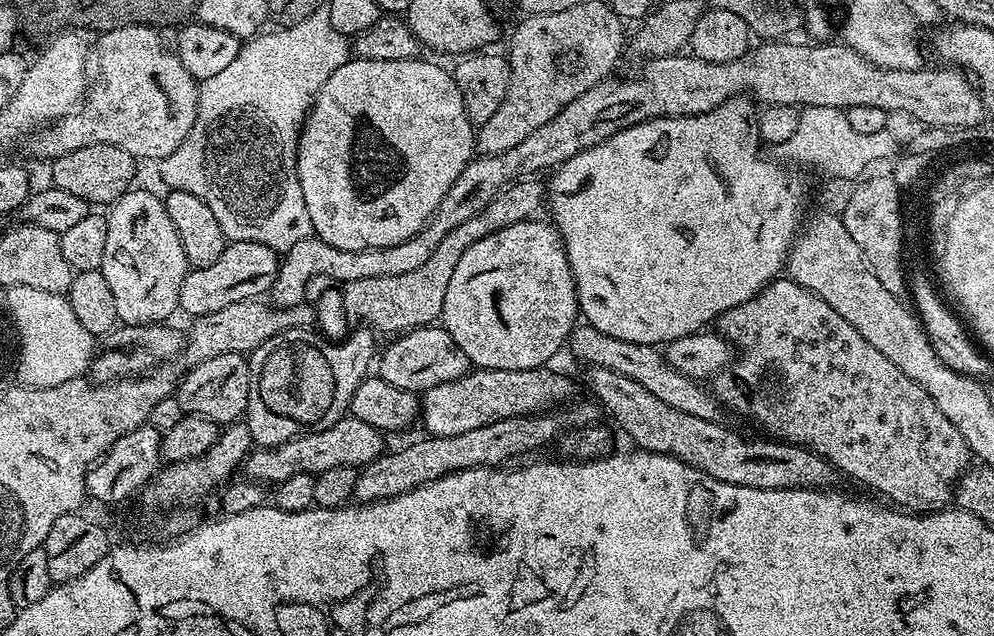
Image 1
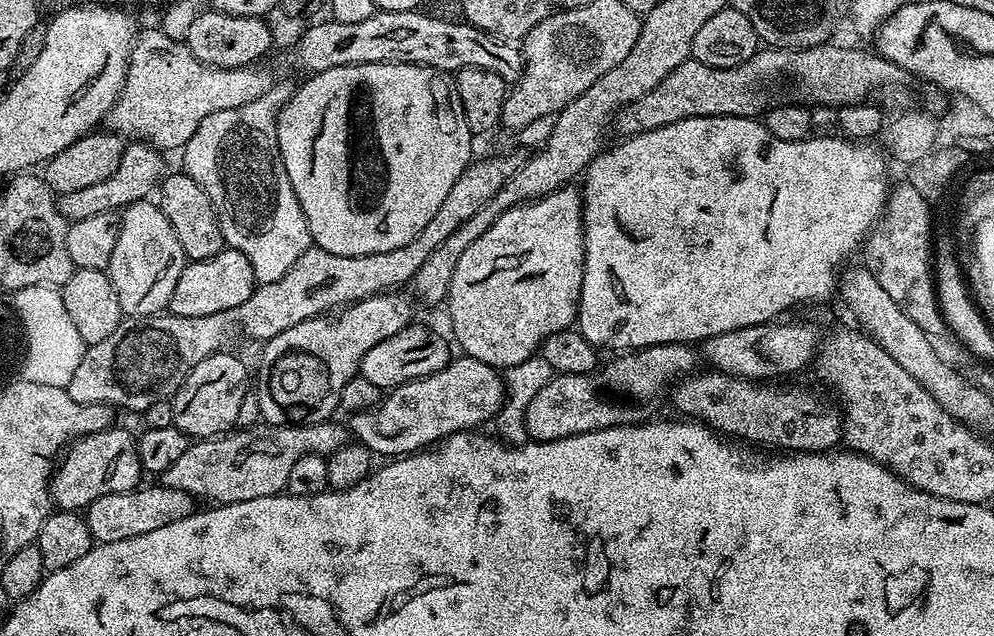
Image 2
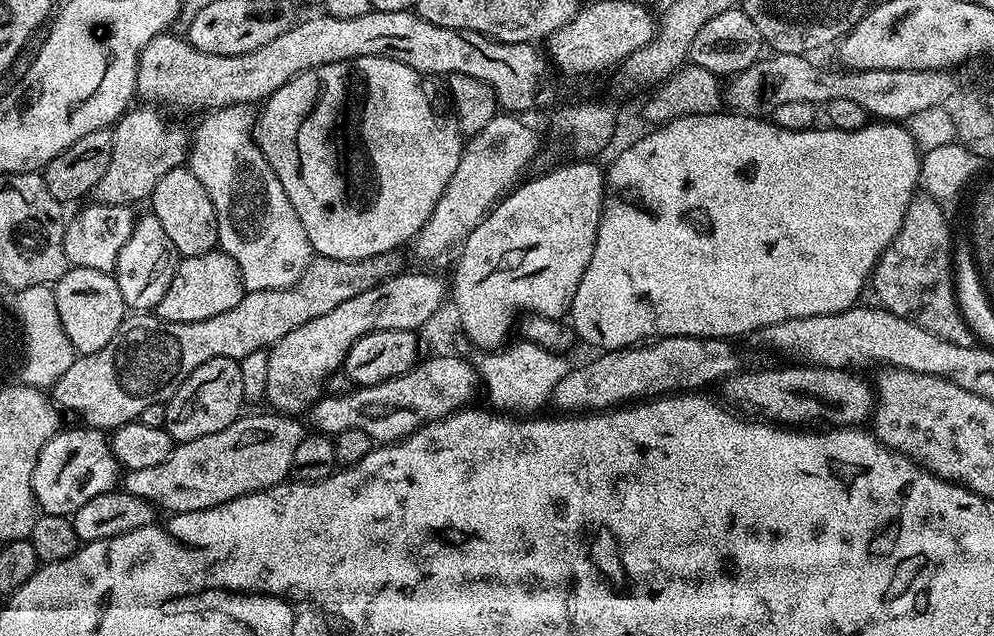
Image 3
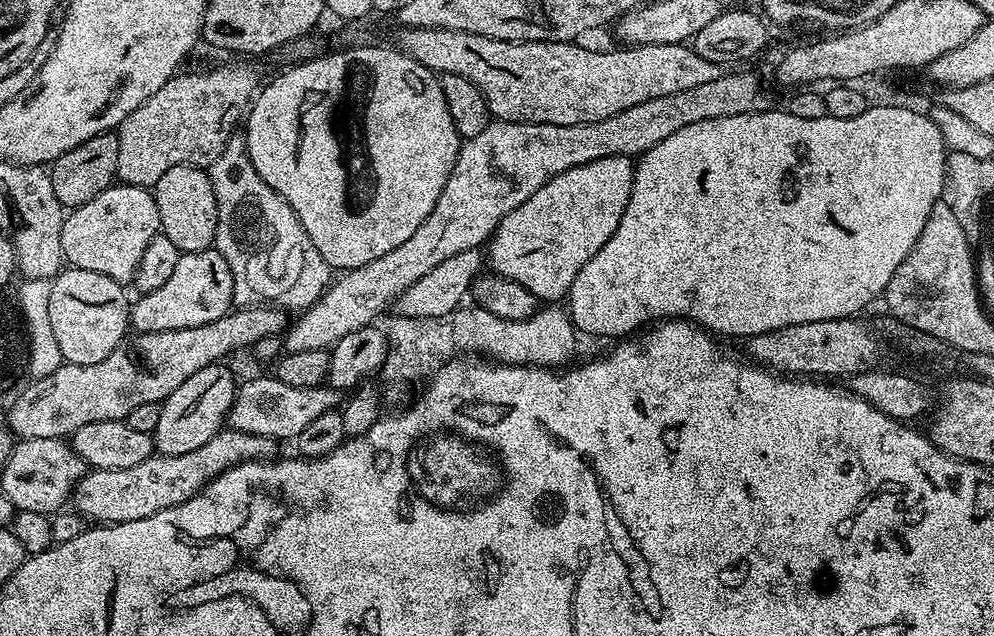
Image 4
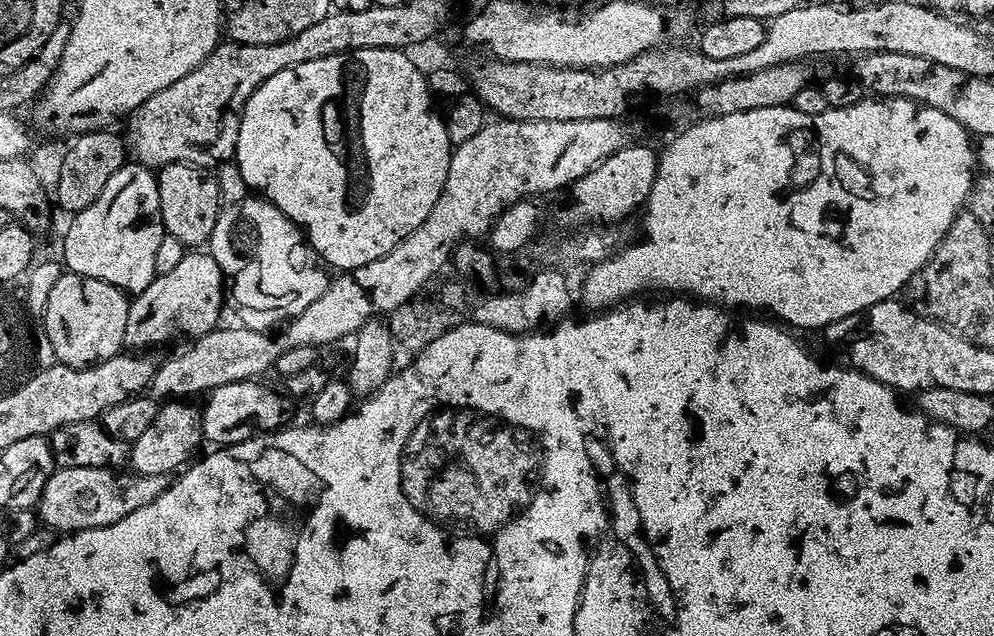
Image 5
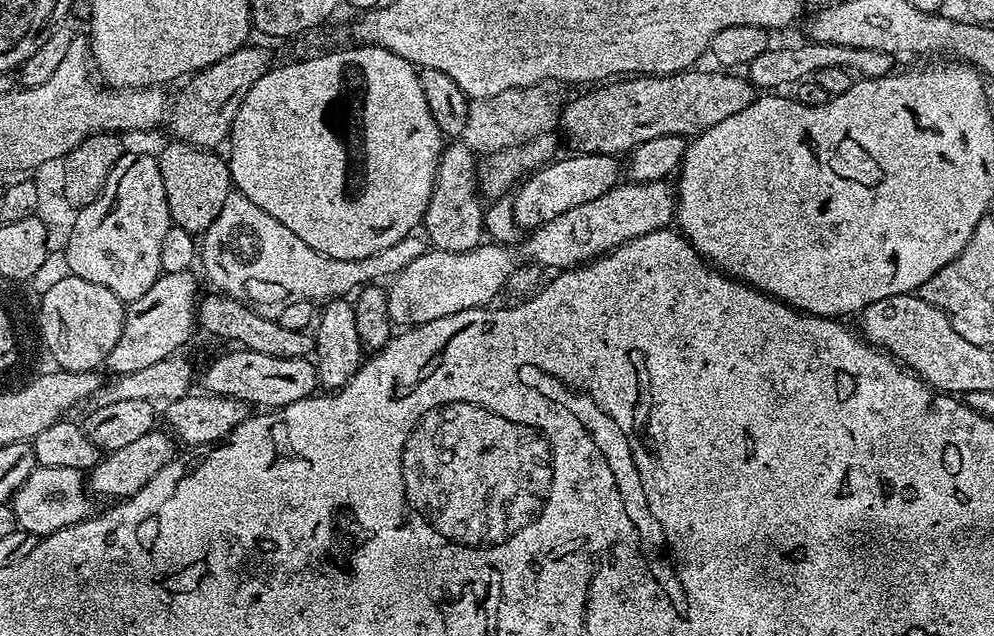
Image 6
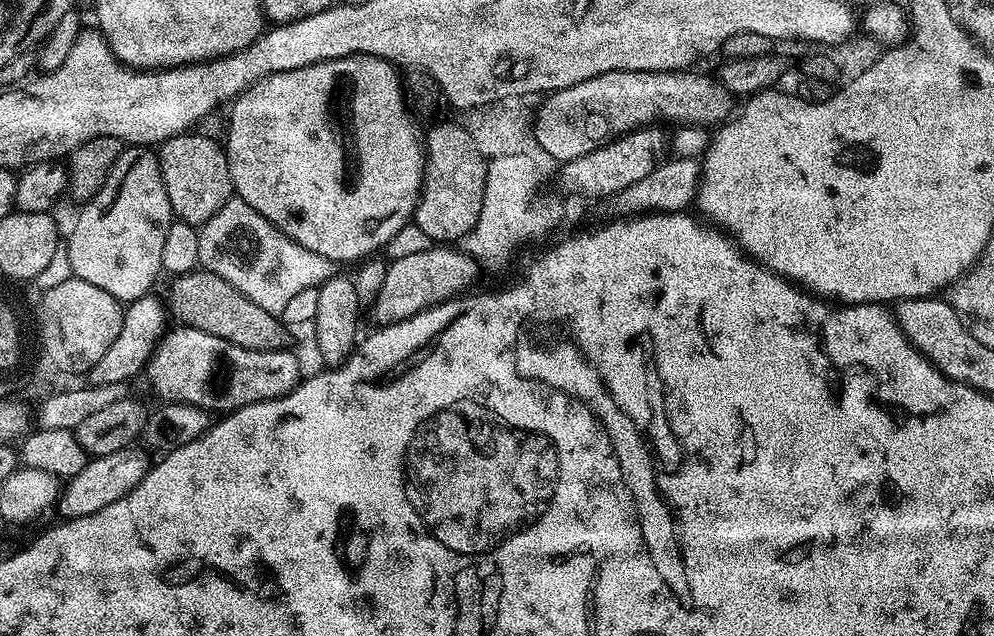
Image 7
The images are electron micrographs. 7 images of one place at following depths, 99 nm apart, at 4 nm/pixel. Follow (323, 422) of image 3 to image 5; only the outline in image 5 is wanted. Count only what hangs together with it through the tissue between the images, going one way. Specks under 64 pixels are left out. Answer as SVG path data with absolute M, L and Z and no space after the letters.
M259 379L239 380L238 382L230 382L226 386L218 386L207 393L205 404L202 404L200 413L200 425L204 431L204 440L212 443L212 446L227 446L229 444L237 444L243 440L249 440L252 436L259 436L262 432L274 432L278 428L285 427L288 416L288 404L283 391L275 392L272 388L260 384Z

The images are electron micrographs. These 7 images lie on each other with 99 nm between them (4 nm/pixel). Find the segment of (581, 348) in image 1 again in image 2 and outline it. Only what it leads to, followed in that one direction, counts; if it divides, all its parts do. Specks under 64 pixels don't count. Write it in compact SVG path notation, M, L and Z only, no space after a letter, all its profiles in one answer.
M697 371L672 385L670 397L681 417L706 424L725 437L780 448L776 450L788 454L828 452L841 443L844 427L841 409L823 400L814 389L779 388L776 382L744 380L724 372L707 371Z

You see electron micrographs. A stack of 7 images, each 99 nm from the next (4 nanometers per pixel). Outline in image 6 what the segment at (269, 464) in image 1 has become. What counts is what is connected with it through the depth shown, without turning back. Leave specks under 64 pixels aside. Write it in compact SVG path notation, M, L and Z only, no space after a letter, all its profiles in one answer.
M37 466L30 474L30 478L26 478L26 482L22 482L20 489L12 495L10 503L14 510L14 518L18 527L30 534L43 538L62 530L66 526L74 526L93 515L94 507L92 508L91 499L93 500L93 497L90 495L85 473L70 470L69 468L42 468Z

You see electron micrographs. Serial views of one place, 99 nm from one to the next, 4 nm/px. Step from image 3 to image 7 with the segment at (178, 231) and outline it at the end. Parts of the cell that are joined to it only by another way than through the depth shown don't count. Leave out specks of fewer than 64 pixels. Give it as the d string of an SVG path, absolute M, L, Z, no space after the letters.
M189 130L181 136L171 136L158 148L162 182L170 198L173 217L197 226L214 218L214 214L218 214L224 203L234 196L227 151L221 141L219 144L198 133L199 131Z

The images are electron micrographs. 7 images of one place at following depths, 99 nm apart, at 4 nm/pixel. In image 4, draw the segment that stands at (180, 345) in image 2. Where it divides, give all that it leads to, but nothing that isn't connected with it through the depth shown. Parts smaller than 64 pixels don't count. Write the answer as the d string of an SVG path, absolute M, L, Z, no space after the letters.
M252 306L256 308L237 307L227 312L222 318L210 322L206 326L190 326L186 330L162 330L161 332L136 332L129 335L102 362L94 362L90 366L81 364L61 363L58 370L49 376L41 376L33 380L24 389L24 393L12 404L12 409L6 412L8 427L12 429L13 437L20 440L34 438L70 438L90 422L110 422L111 420L127 421L130 410L143 406L146 402L160 404L190 374L198 374L206 366L223 361L224 356L231 352L240 352L243 348L251 349L262 338L280 336L285 331L284 316L276 306Z

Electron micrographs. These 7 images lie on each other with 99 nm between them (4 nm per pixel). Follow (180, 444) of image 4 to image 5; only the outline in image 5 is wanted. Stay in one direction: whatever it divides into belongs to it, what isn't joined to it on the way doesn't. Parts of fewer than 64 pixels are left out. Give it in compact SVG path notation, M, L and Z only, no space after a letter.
M172 398L157 407L154 422L130 444L130 468L135 475L172 474L183 469L197 455L196 447L202 444L204 431L200 425L201 409L192 404L194 403L185 402L180 398Z

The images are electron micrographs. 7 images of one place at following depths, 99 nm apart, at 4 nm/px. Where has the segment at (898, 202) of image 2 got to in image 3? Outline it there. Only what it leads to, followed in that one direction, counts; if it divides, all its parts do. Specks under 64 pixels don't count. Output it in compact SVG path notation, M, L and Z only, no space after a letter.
M925 194L913 196L898 234L876 261L870 288L880 299L879 307L890 314L898 314L898 318L906 318L906 322L914 322L914 326L922 326L922 330L930 330L930 334L954 346L974 348L978 344L976 335L956 304L956 284L952 280L954 235L950 225L934 198Z

